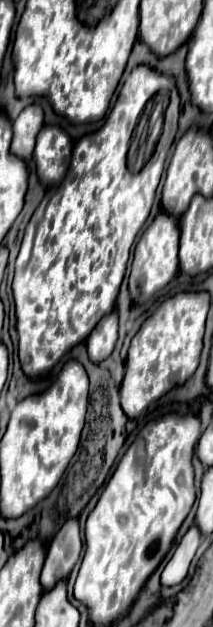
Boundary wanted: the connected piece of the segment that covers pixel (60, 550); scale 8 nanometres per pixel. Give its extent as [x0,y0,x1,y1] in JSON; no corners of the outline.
[41,518,81,590]

